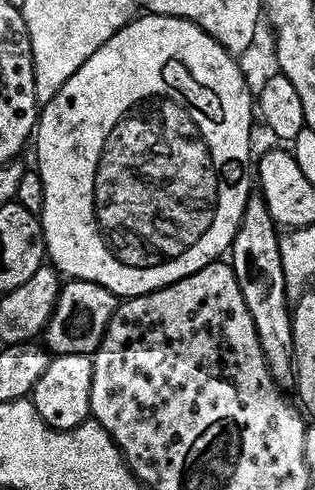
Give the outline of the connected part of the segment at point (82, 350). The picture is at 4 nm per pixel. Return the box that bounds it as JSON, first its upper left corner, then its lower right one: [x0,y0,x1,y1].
[42,280,119,354]

